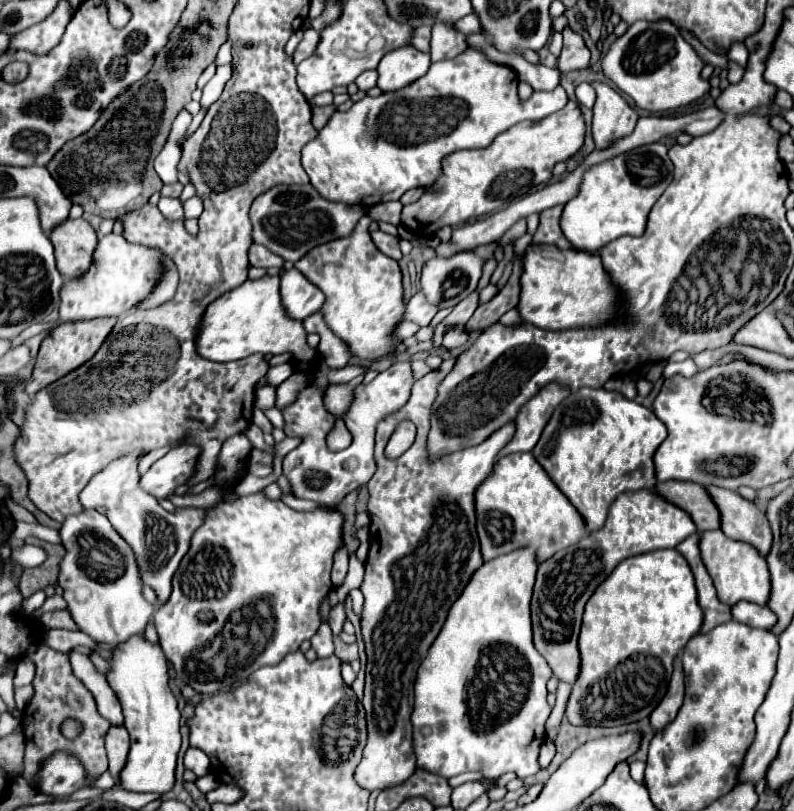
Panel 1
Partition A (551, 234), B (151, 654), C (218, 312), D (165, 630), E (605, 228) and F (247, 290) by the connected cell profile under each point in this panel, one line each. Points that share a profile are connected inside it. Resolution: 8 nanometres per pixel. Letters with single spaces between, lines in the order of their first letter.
A
B
C F
D
E

